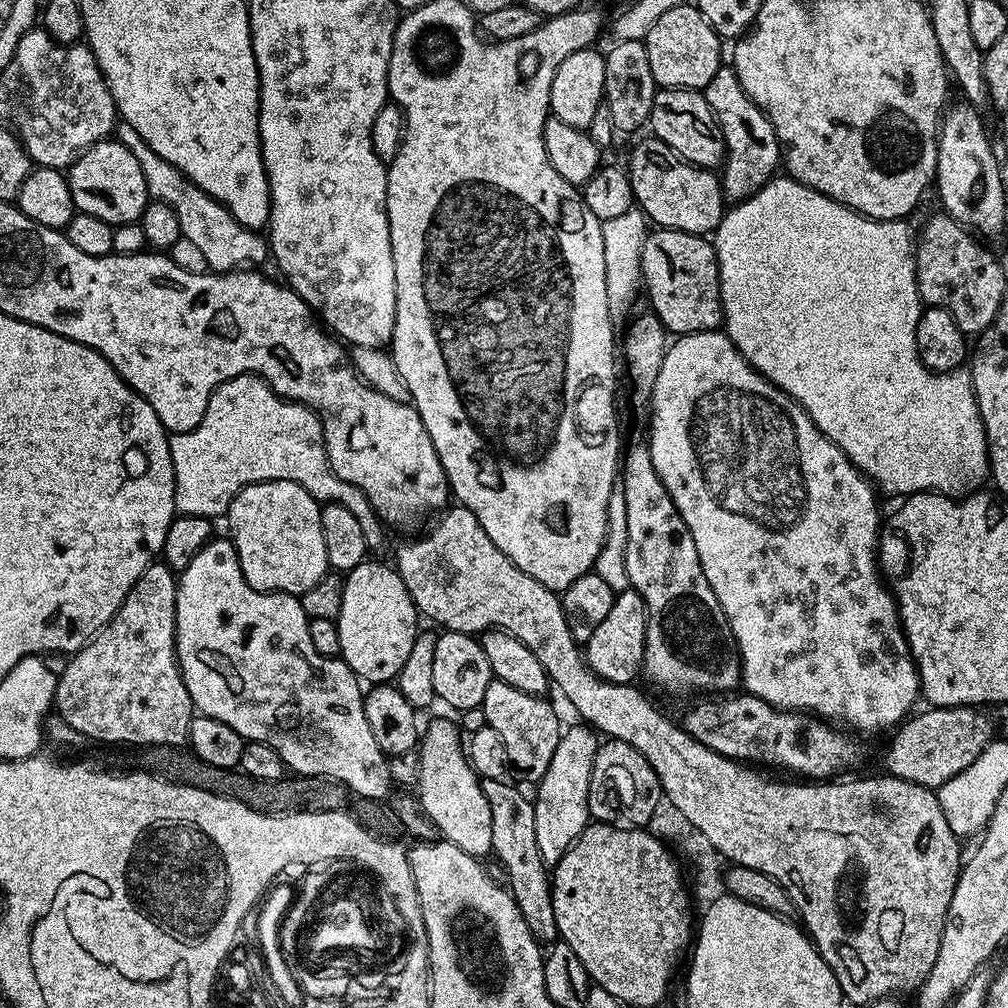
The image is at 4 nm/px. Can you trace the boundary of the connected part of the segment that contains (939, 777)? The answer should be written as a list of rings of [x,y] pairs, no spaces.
[[[964,705],[962,707],[937,708],[935,706],[926,708],[926,711],[905,719],[893,733],[894,738],[891,740],[885,754],[883,768],[889,775],[902,778],[904,781],[912,781],[915,784],[922,785],[924,788],[937,789],[945,782],[962,770],[970,766],[978,754],[991,743],[996,730],[992,726],[991,718],[983,709]]]

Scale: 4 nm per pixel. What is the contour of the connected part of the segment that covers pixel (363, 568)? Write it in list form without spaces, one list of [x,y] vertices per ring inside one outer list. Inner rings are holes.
[[[365,558],[354,570],[344,576],[344,593],[342,594],[342,614],[336,621],[336,629],[340,635],[340,656],[350,666],[352,673],[361,681],[375,686],[395,681],[402,670],[410,650],[418,635],[416,620],[418,613],[416,603],[410,598],[410,590],[406,590],[406,582],[397,574],[391,563],[379,564],[373,558]]]

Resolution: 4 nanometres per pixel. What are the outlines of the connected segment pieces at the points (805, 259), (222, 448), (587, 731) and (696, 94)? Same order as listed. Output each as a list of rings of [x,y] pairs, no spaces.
[[[773,178],[747,200],[733,203],[720,223],[714,243],[724,307],[723,331],[757,372],[778,386],[785,397],[804,407],[804,413],[818,426],[818,430],[822,430],[830,442],[837,444],[842,454],[846,454],[853,466],[859,468],[881,493],[889,492],[892,496],[907,498],[914,492],[941,492],[944,496],[963,498],[977,491],[983,485],[980,483],[989,479],[990,465],[988,438],[972,389],[972,373],[968,370],[932,372],[920,360],[916,327],[920,321],[922,301],[916,285],[916,245],[914,232],[908,229],[909,221],[904,218],[872,220],[805,184],[799,184],[797,180],[783,179]]]
[[[251,374],[235,376],[219,384],[210,394],[206,414],[198,427],[189,432],[169,435],[168,445],[176,483],[174,502],[179,515],[223,517],[236,495],[246,486],[267,480],[289,480],[295,484],[301,484],[317,502],[331,502],[346,506],[346,510],[350,510],[350,514],[358,518],[362,526],[362,534],[366,534],[369,549],[376,550],[384,544],[385,525],[370,506],[366,494],[362,494],[358,486],[350,482],[342,482],[342,478],[332,473],[332,467],[326,458],[324,427],[320,424],[316,413],[305,404],[297,404],[295,400],[285,400],[259,376]]]
[[[579,726],[580,728],[572,728],[563,733],[558,742],[558,750],[554,750],[554,758],[550,758],[550,766],[546,770],[546,774],[535,785],[536,796],[534,795],[534,834],[538,834],[538,854],[542,854],[545,865],[554,866],[562,858],[562,854],[566,854],[566,850],[570,850],[570,846],[575,840],[582,834],[582,830],[588,827],[590,823],[590,817],[588,815],[588,795],[590,794],[590,774],[592,773],[592,767],[594,766],[594,758],[596,757],[596,750],[598,747],[598,736],[591,727]]]
[[[660,88],[654,94],[654,106],[650,110],[651,135],[666,142],[684,160],[698,168],[716,170],[723,165],[726,149],[720,123],[710,110],[703,91],[694,88]]]

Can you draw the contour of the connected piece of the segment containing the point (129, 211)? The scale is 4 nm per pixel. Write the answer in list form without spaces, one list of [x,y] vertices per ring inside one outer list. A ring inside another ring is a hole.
[[[116,138],[91,144],[70,165],[66,175],[75,211],[94,214],[94,218],[102,218],[113,226],[137,223],[150,201],[146,178],[142,174],[142,166],[138,166],[138,158],[134,158],[128,147]]]

